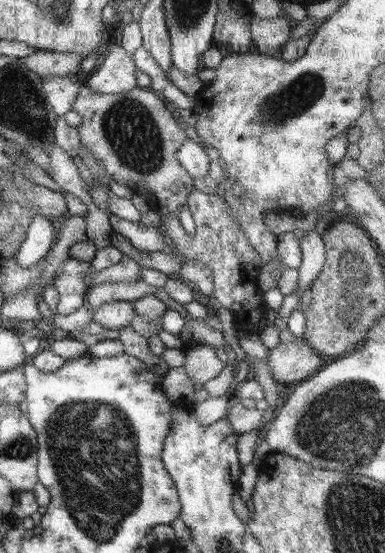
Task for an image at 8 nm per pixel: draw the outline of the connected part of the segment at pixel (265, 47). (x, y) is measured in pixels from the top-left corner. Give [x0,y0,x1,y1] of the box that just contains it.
[251,17,292,55]

